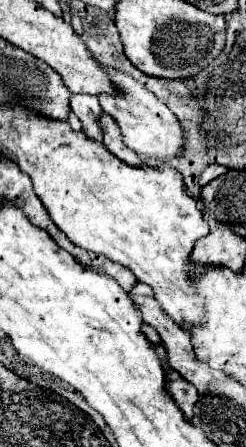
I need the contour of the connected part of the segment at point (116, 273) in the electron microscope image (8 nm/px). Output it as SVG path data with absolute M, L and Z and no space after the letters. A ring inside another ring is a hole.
M92 256L92 266L96 266L96 268L102 268L108 276L112 276L124 290L130 290L132 286L134 286L134 282L136 282L136 276L128 270L128 268L124 268L122 264L116 264L116 262L112 262L112 260L108 260L106 256Z

